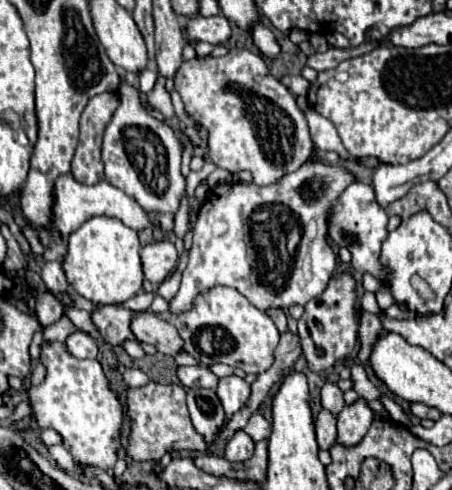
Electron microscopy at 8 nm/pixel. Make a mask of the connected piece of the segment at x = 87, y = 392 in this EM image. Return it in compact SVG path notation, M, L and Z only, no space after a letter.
M43 342L41 364L45 364L47 376L39 386L29 388L29 400L39 428L57 430L67 440L77 464L93 464L103 470L113 468L121 448L119 436L123 426L123 406L107 386L101 364L97 360L75 360L73 356L67 356L63 342Z

